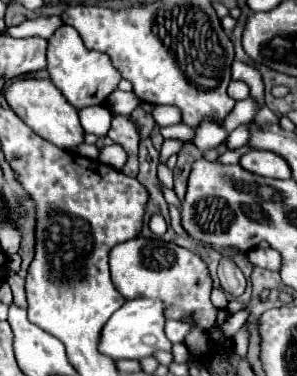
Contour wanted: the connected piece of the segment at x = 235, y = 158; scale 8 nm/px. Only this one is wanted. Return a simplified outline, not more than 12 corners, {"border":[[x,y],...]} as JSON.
{"border":[[247,146],[239,150],[227,150],[217,158],[219,164],[237,164],[239,156],[249,150]]}

